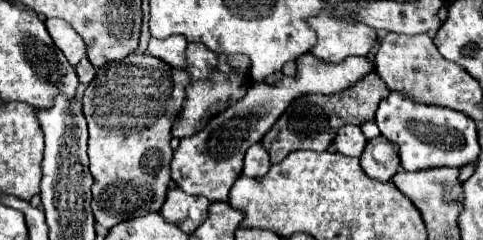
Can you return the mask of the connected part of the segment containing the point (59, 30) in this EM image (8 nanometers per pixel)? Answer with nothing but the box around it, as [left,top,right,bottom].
[46,19,86,67]

